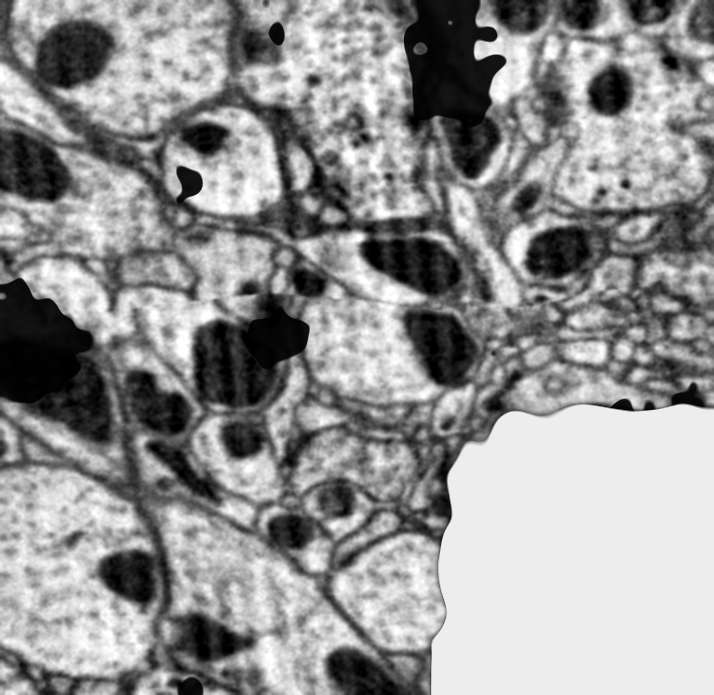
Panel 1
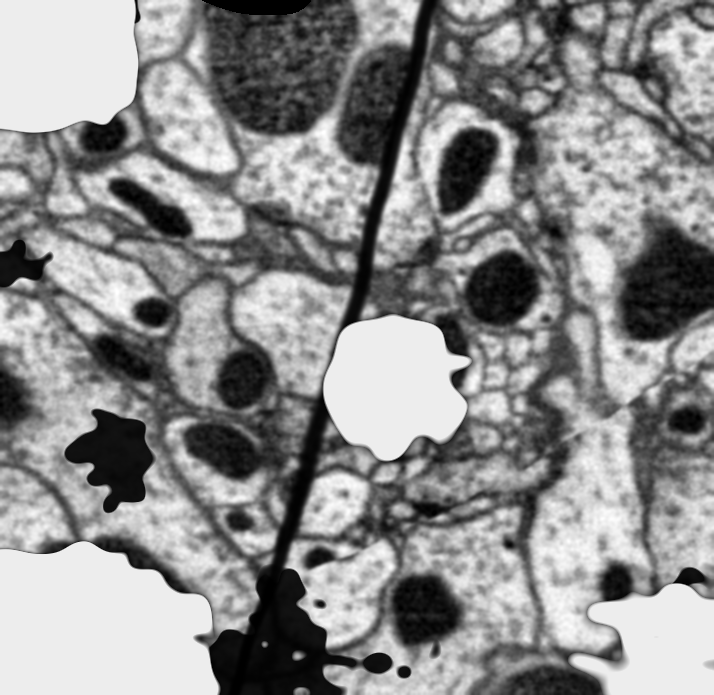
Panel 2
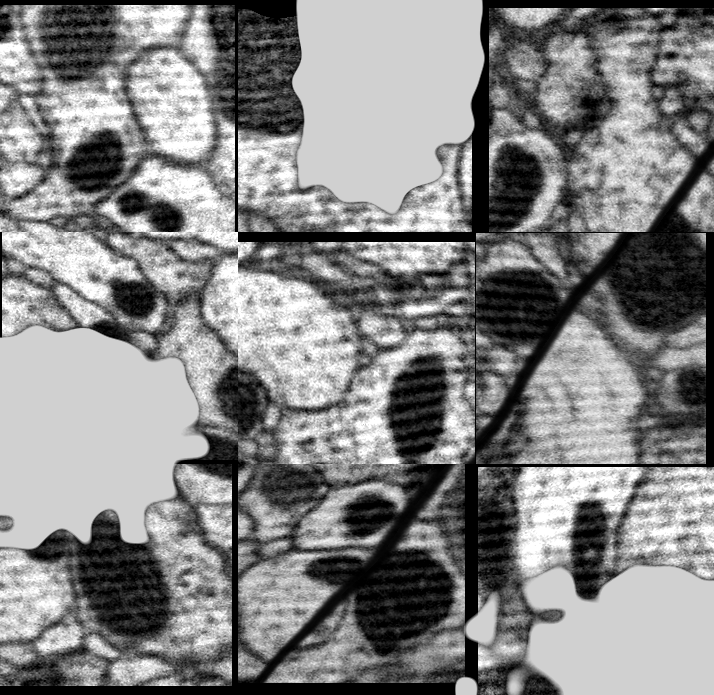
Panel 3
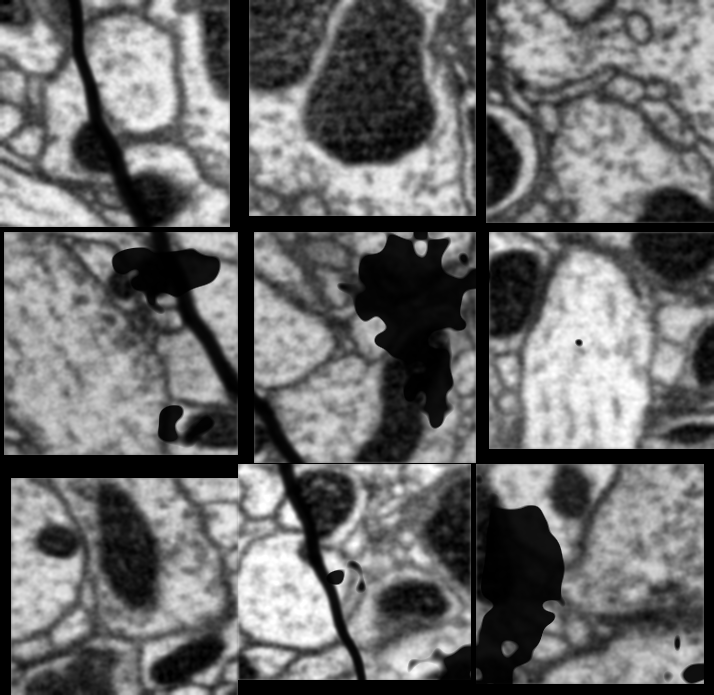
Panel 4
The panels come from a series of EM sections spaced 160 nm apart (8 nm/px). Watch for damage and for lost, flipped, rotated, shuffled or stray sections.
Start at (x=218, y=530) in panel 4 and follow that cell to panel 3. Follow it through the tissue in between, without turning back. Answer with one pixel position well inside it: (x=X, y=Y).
(x=227, y=528)

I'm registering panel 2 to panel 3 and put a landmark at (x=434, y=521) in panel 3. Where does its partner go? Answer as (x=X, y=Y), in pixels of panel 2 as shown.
(x=454, y=535)

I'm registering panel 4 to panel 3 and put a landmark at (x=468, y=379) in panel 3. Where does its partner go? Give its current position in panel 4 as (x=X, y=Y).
(x=461, y=371)

